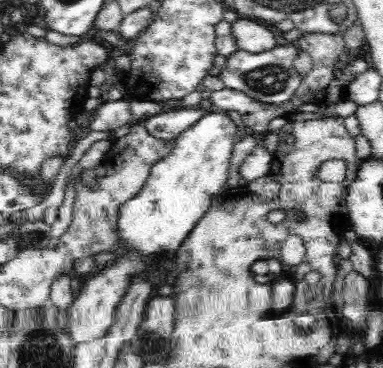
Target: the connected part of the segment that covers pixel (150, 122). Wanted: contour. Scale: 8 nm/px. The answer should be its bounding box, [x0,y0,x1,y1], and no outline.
[142,105,209,140]

